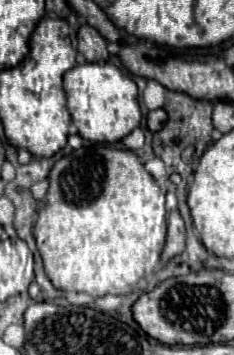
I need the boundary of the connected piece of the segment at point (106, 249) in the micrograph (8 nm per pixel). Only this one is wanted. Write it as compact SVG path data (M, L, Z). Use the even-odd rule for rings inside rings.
M92 144L72 151L66 145L54 156L46 158L54 160L52 166L58 160L46 174L50 188L46 198L40 202L38 220L34 226L36 246L46 274L58 290L86 292L94 298L104 294L130 294L148 274L148 268L154 270L154 264L160 260L166 242L164 192L132 150Z

